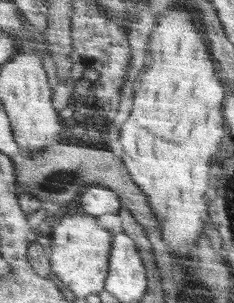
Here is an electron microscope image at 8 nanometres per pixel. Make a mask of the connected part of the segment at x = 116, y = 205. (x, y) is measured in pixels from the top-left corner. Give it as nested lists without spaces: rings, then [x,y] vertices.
[[[105,185],[90,187],[82,193],[80,200],[87,213],[98,217],[102,214],[117,214],[124,206],[121,197]]]

